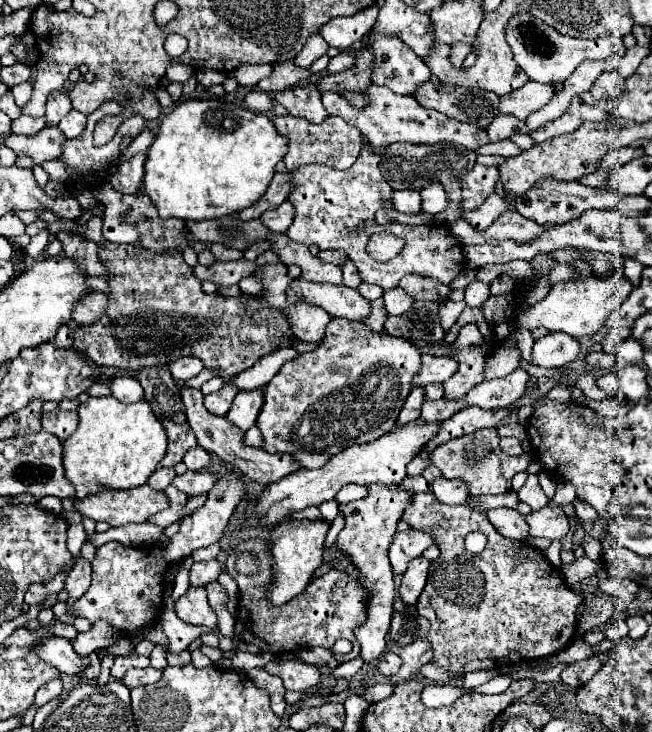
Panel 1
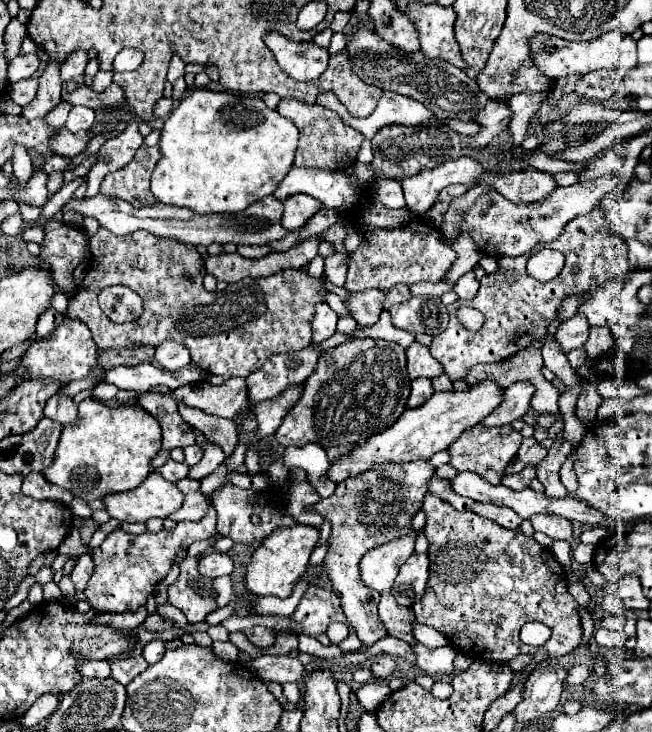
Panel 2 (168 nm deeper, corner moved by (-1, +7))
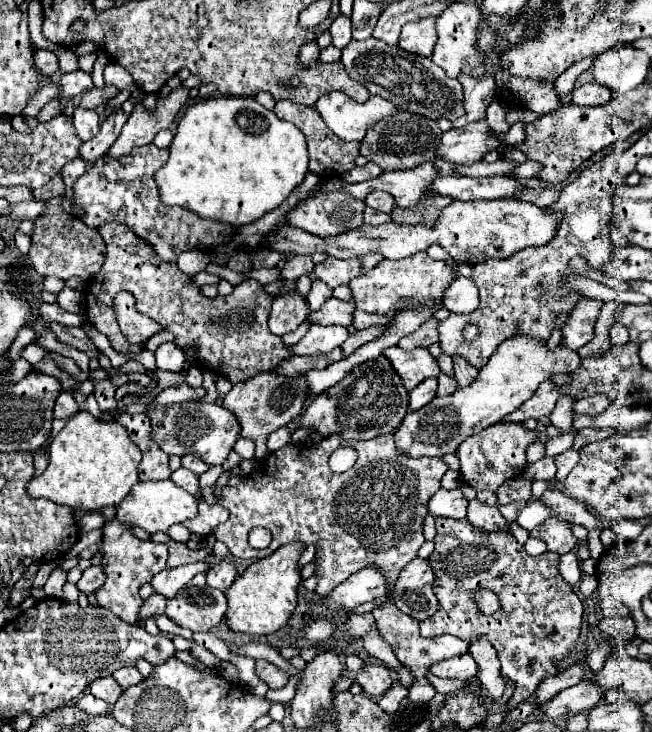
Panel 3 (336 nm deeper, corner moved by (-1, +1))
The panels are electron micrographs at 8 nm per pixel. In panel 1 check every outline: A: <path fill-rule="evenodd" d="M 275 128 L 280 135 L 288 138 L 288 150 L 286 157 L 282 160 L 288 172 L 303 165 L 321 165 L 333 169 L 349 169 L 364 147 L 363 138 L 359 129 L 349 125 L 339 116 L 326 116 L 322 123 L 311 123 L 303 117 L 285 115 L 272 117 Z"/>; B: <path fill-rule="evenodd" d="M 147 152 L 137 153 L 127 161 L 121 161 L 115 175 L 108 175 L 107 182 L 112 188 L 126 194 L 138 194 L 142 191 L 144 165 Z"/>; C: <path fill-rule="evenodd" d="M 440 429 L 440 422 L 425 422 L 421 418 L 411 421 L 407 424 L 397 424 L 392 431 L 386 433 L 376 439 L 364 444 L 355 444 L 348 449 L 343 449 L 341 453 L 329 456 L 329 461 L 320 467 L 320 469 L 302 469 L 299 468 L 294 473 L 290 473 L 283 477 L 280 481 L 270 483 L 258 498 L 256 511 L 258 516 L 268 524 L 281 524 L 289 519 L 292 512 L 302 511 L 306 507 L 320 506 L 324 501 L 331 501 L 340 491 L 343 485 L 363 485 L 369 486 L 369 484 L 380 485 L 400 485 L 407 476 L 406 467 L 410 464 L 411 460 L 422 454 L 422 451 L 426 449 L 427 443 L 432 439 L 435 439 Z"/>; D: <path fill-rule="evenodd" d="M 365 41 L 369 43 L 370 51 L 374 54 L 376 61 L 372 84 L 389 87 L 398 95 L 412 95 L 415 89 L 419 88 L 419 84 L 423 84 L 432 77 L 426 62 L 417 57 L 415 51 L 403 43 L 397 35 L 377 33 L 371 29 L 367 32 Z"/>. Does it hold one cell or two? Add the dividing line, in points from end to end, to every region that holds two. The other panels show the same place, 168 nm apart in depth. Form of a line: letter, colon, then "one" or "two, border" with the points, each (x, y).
A: one
B: one
C: one
D: one

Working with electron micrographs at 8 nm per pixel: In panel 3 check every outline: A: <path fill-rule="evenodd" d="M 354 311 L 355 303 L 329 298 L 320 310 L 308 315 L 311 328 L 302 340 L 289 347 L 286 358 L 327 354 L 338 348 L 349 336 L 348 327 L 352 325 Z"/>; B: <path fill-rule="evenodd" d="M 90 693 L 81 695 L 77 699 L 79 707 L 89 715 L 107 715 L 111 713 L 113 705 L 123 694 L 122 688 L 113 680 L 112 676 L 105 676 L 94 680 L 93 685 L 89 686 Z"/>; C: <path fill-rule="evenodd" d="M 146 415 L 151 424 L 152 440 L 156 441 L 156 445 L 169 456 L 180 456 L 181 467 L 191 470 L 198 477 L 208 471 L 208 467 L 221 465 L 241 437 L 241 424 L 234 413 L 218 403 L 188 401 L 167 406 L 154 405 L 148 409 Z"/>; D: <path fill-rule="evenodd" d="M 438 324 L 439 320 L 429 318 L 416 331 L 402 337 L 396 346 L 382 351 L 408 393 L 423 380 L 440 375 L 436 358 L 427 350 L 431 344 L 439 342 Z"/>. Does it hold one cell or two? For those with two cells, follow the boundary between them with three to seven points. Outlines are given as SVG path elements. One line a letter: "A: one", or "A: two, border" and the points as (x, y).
A: two, border (312, 325), (314, 323), (321, 325), (338, 324), (347, 327)
B: two, border (90, 693), (101, 699), (112, 706)
C: two, border (181, 458), (191, 453), (199, 457), (208, 466)
D: two, border (397, 345), (404, 349), (427, 348)

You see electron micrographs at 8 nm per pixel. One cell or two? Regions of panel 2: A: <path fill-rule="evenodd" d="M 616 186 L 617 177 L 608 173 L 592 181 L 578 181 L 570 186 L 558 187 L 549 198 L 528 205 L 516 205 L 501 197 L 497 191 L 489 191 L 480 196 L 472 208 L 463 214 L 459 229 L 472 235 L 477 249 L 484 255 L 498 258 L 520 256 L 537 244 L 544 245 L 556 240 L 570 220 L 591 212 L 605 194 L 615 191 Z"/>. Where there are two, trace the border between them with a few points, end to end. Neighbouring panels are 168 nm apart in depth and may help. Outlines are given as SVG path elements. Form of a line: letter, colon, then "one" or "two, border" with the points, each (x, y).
A: one

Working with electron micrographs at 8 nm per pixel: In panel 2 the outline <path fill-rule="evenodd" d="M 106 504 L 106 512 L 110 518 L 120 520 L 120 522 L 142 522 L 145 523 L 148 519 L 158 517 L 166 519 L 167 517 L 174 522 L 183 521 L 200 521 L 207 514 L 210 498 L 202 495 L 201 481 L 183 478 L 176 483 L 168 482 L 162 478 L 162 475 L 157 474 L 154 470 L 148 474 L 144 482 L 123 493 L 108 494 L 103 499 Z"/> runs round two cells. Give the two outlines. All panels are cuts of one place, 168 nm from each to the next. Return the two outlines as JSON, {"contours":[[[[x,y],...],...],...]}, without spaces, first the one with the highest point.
{"contours":[[[[154,470],[144,482],[123,493],[108,494],[103,499],[110,518],[120,522],[142,522],[158,517],[166,519],[183,505],[183,494]]],[[[183,478],[175,483],[183,494],[183,505],[175,513],[167,516],[174,522],[200,521],[207,514],[210,498],[202,495],[201,481]]]]}

